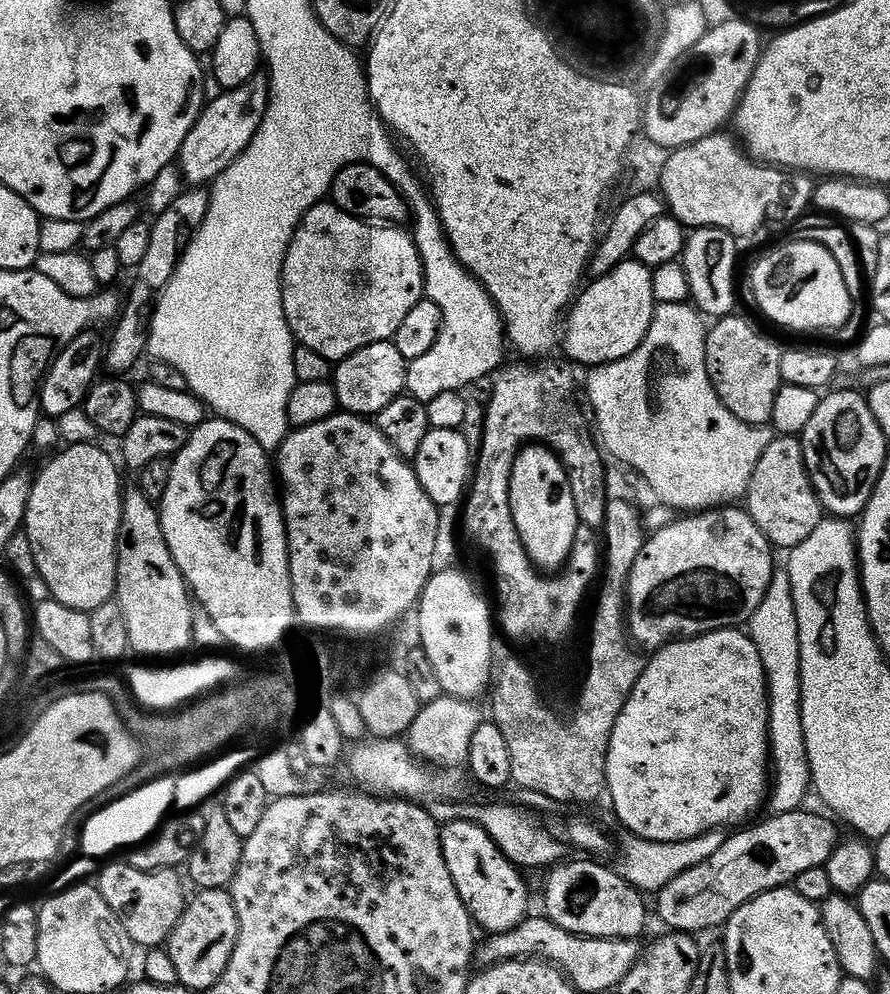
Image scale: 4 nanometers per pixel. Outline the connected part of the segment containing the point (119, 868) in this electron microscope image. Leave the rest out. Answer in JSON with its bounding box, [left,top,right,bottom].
[94,862,186,946]

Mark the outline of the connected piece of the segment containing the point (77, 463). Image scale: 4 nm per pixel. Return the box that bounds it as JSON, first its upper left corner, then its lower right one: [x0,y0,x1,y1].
[22,442,122,613]

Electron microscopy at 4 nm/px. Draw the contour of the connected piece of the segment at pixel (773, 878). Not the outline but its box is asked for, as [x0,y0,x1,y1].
[655,811,838,934]

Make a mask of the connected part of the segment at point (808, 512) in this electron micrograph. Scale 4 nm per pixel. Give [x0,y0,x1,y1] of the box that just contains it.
[742,435,822,550]

